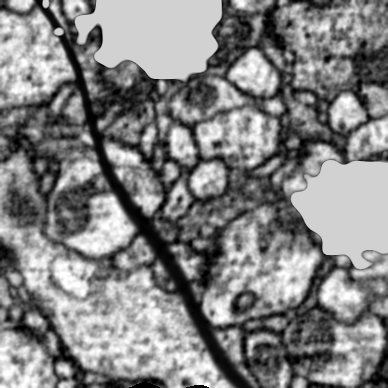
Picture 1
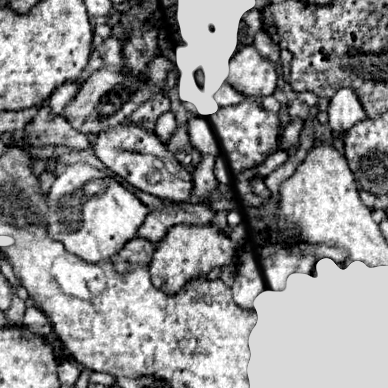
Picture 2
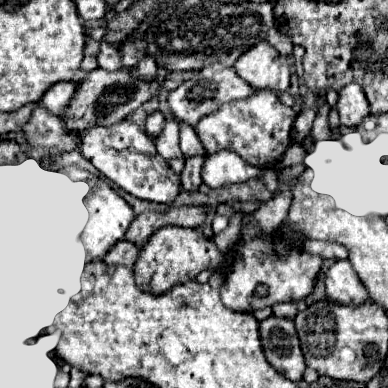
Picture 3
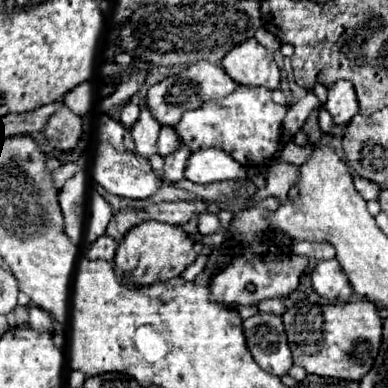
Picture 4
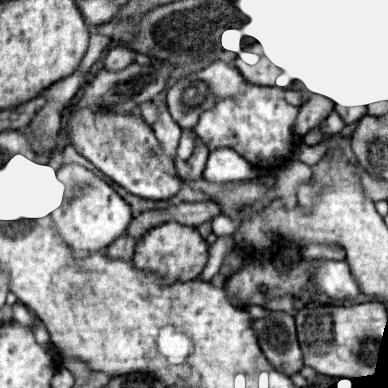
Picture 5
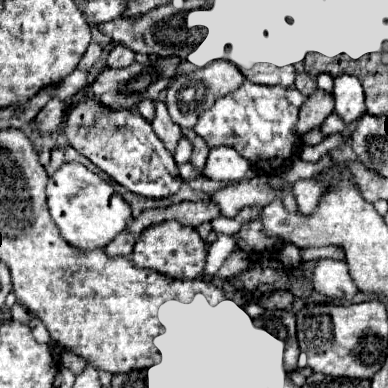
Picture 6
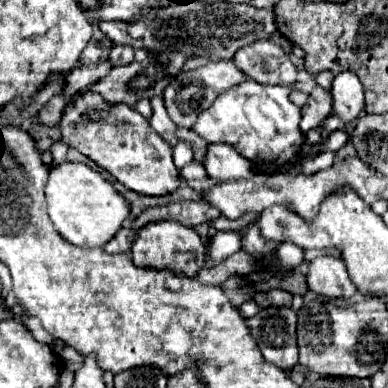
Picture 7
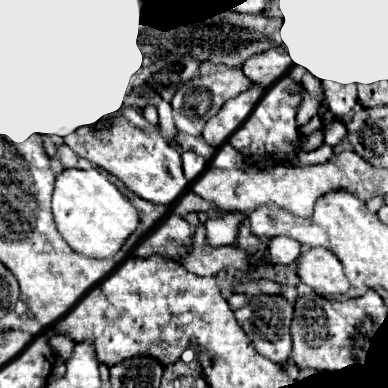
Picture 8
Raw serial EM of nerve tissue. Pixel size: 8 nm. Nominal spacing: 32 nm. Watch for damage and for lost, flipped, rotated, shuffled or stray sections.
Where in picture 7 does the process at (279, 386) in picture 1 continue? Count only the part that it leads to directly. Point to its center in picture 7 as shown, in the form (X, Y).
(274, 329)

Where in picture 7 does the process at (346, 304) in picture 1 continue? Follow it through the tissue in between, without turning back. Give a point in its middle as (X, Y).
(328, 276)

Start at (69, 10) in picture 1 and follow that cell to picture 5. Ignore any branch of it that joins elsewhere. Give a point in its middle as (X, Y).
(100, 10)

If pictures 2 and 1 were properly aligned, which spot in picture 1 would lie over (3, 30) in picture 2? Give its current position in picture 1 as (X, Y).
(4, 28)

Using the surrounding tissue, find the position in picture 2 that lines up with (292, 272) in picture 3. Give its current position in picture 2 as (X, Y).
(280, 276)

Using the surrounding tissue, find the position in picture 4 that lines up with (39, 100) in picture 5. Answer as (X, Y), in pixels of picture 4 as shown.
(59, 102)

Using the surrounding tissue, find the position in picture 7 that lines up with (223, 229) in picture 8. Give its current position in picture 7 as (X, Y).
(232, 238)

